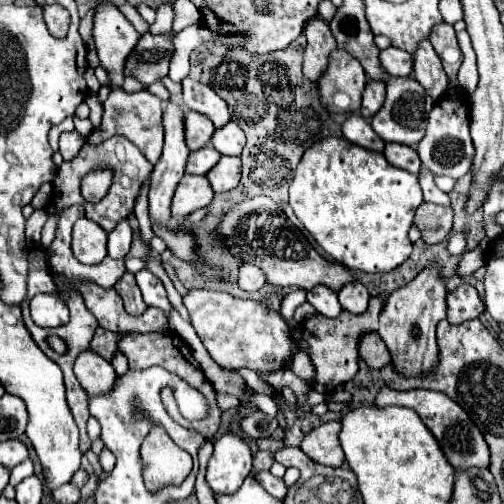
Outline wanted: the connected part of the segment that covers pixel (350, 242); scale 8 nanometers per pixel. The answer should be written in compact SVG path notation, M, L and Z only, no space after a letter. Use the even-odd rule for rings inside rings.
M343 137L325 139L333 141L317 141L303 153L289 187L289 205L293 207L297 219L330 257L349 269L381 273L399 267L411 255L411 241L407 235L415 217L415 209L423 203L417 175L389 165L383 153L367 151Z

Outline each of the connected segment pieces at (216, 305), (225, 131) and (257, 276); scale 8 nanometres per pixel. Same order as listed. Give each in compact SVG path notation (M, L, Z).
M191 289L183 297L205 349L213 361L225 369L253 369L257 373L271 373L285 367L285 359L293 355L293 339L287 323L275 313L263 309L257 301L239 299L231 293L211 289Z
M229 121L225 127L221 127L213 133L211 143L221 155L241 155L243 147L245 147L245 133L241 131L241 127L237 123Z
M243 261L243 265L239 267L239 287L253 293L253 291L259 291L265 283L267 283L265 273L257 265Z

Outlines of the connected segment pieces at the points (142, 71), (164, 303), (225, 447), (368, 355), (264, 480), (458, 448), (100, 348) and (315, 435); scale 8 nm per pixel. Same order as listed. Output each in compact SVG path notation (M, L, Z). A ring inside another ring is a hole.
M167 31L161 35L145 33L137 43L137 49L133 49L133 53L129 55L127 75L141 79L145 85L163 79L169 73L169 63L175 53L171 43L173 35L175 31Z
M139 271L135 277L137 277L137 285L141 287L145 303L147 305L157 305L157 308L161 309L169 318L171 304L163 283L151 271Z
M229 431L215 441L215 453L207 467L207 483L215 493L235 493L251 473L251 461L253 453L247 441Z
M369 333L361 339L359 355L365 359L367 365L389 365L391 363L391 355L377 333Z
M269 471L255 473L255 479L261 483L261 487L263 487L269 495L273 495L275 499L285 499L285 495L287 495L287 487L285 487L283 479L273 477Z
M383 387L375 399L377 407L389 407L389 405L401 405L401 407L409 407L413 409L421 421L427 425L427 429L435 435L435 439L439 441L441 449L445 451L447 459L451 461L451 465L455 469L463 467L487 467L489 465L489 449L485 445L485 439L481 437L481 431L477 429L477 425L473 425L473 421L469 419L469 415L449 397L445 397L445 393L439 391L431 391L431 389L411 389L411 391L395 391L389 387Z
M97 329L89 349L93 349L93 351L95 351L97 355L101 355L103 359L111 361L111 359L115 357L115 351L117 351L117 341L119 341L119 335L109 333L107 330Z
M339 421L323 423L305 435L305 439L301 441L301 449L321 465L341 467L345 455L339 445L339 431L341 431Z

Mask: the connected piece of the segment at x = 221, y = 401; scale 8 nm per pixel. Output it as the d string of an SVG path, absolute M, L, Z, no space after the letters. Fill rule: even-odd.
M217 393L217 404L222 411L229 409L238 409L240 402L233 395Z

